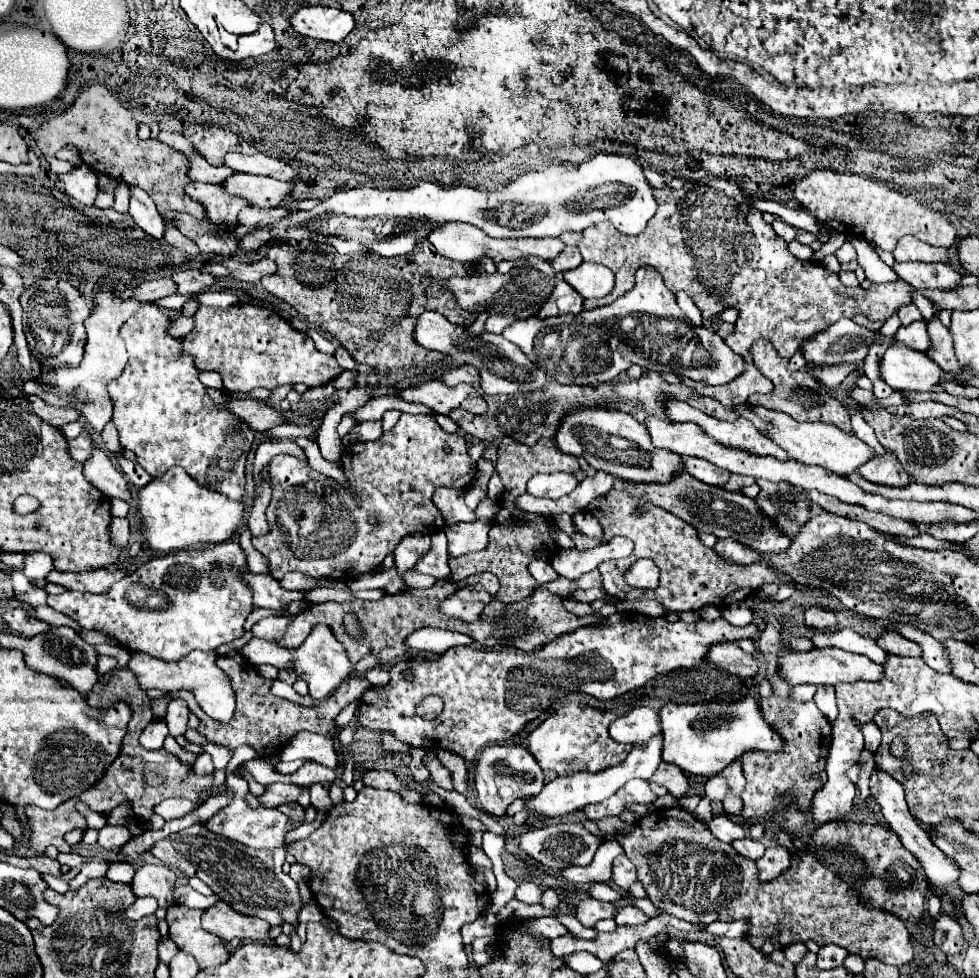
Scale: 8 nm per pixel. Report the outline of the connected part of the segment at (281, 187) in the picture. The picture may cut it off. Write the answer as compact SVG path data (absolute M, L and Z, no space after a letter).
M237 173L237 175L229 177L223 183L223 187L229 193L249 199L253 207L261 207L261 209L271 209L271 207L281 205L281 201L293 191L291 183L277 181L271 177L245 175L245 173Z

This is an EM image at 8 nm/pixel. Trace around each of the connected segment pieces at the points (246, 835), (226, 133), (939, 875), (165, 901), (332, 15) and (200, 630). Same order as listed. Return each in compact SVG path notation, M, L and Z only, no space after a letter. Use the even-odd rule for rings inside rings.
M227 771L227 785L235 791L235 797L233 797L231 805L225 807L225 809L221 809L219 813L215 813L215 817L211 817L203 825L207 829L211 829L213 833L219 833L223 837L229 837L233 841L239 841L239 843L255 847L255 849L263 849L263 847L265 849L277 849L277 847L283 847L285 835L291 829L291 821L281 811L277 811L277 809L251 809L251 807L247 807L247 803L245 803L243 797L249 791L249 787L233 771Z
M203 123L195 127L187 127L183 129L183 135L189 139L193 149L215 167L223 165L223 157L229 151L257 155L257 151L245 139L241 139L237 133L219 125Z
M873 771L869 785L871 785L873 797L875 797L877 803L881 805L881 811L883 811L885 821L887 821L889 827L899 835L899 839L901 839L901 843L905 845L905 849L909 849L909 851L919 859L921 867L925 869L925 873L927 873L927 877L929 877L931 887L941 891L941 889L945 889L951 881L957 881L957 877L959 877L957 865L953 865L953 859L951 859L951 857L945 857L945 853L941 853L941 849L937 849L937 847L931 843L929 835L917 825L917 821L913 819L913 815L911 815L909 809L907 809L905 795L903 795L903 787L901 787L897 781L893 781L893 777L889 777L887 773L881 773L881 771Z
M147 863L137 869L131 887L137 897L151 895L159 901L161 907L169 907L169 905L173 905L171 885L175 883L175 879L177 879L177 873L173 869L169 869L167 865Z
M317 5L317 7L303 7L297 13L293 13L291 25L303 37L337 43L351 33L355 21L351 13Z
M235 541L213 545L211 549L185 549L147 561L137 571L117 581L109 593L93 595L79 591L63 591L59 595L49 595L47 605L75 619L83 629L95 629L113 637L129 651L147 653L163 661L179 661L193 649L215 651L219 645L243 637L243 623L253 607L253 593L239 579L241 567L245 567L245 553Z

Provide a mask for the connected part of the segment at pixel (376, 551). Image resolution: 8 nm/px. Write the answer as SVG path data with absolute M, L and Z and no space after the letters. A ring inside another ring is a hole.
M401 413L399 423L391 431L383 431L377 441L345 445L341 467L351 489L345 489L337 485L337 481L333 483L329 477L315 473L305 461L299 461L293 455L277 455L269 463L273 487L273 497L267 507L269 533L253 539L253 545L269 559L269 573L275 579L281 579L289 571L301 571L313 579L333 577L347 581L349 577L375 571L405 535L433 535L445 527L445 521L433 503L437 487L469 489L477 473L477 463L473 463L467 455L465 439L459 433L445 433L433 415L409 413ZM325 501L329 501L329 521L325 519Z

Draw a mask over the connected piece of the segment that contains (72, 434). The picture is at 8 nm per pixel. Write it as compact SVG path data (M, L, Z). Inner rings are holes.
M79 421L69 423L69 425L63 425L63 427L61 427L61 433L65 435L67 441L73 441L73 439L77 439L77 437L83 433L83 425L81 425Z

